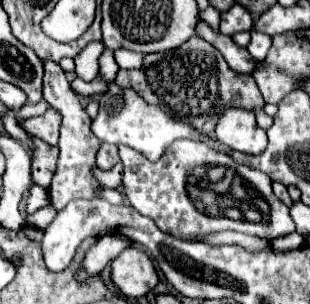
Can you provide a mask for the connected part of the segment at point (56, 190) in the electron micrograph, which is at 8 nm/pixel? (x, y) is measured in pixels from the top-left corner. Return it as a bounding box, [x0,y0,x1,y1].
[44,59,100,209]

